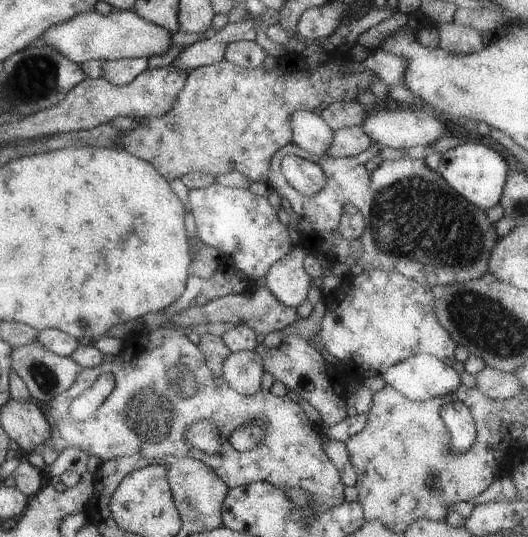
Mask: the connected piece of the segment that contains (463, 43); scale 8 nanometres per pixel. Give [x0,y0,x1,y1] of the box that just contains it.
[435,24,483,55]

